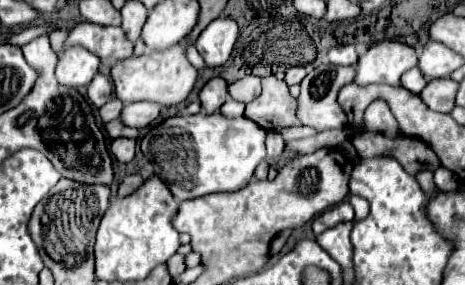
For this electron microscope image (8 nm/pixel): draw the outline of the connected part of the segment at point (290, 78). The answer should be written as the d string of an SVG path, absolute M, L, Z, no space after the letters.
M293 66L290 67L285 74L285 82L288 86L301 83L304 77L307 75L306 67L304 66Z

